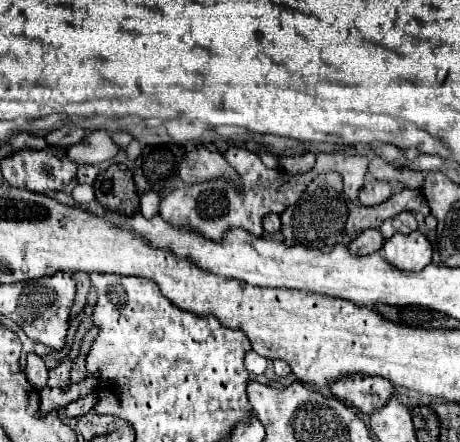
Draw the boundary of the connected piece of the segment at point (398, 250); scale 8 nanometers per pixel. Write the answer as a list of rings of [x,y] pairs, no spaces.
[[[421,230],[411,234],[395,234],[385,240],[383,258],[399,270],[417,272],[433,260],[433,246]]]

